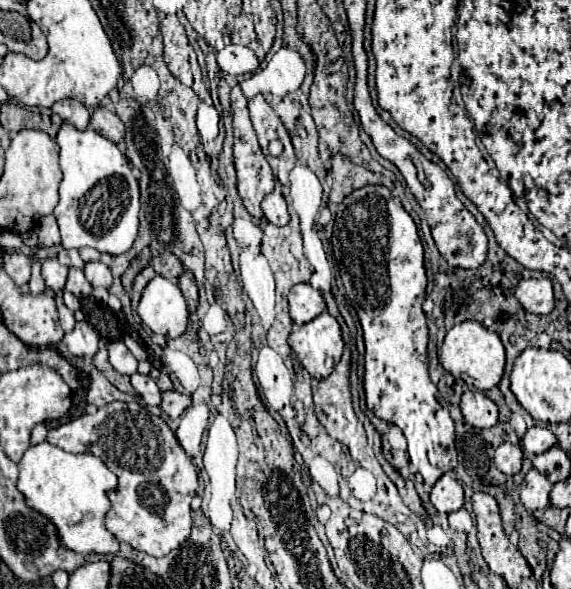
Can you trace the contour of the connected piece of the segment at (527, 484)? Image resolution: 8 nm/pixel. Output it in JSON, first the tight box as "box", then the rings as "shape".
{"box":[521,468,553,512],"shape":[[[535,468],[527,472],[523,486],[521,486],[521,502],[529,512],[549,506],[549,492],[553,484]]]}

